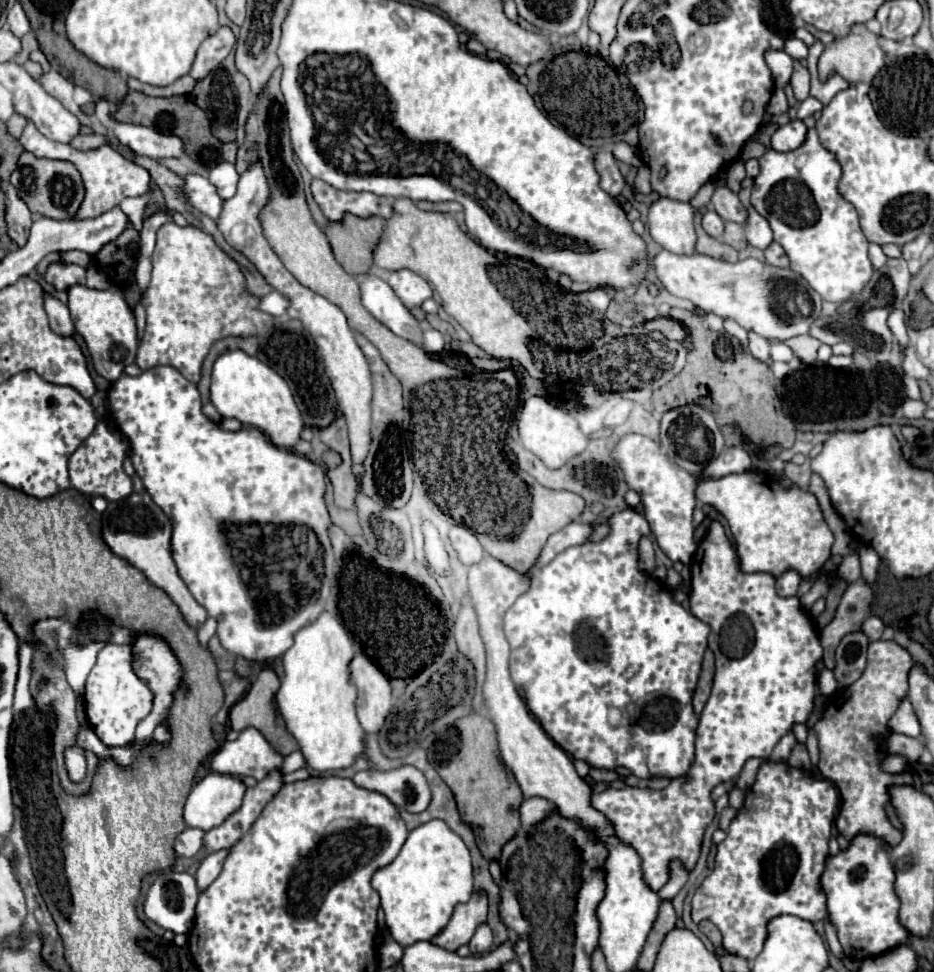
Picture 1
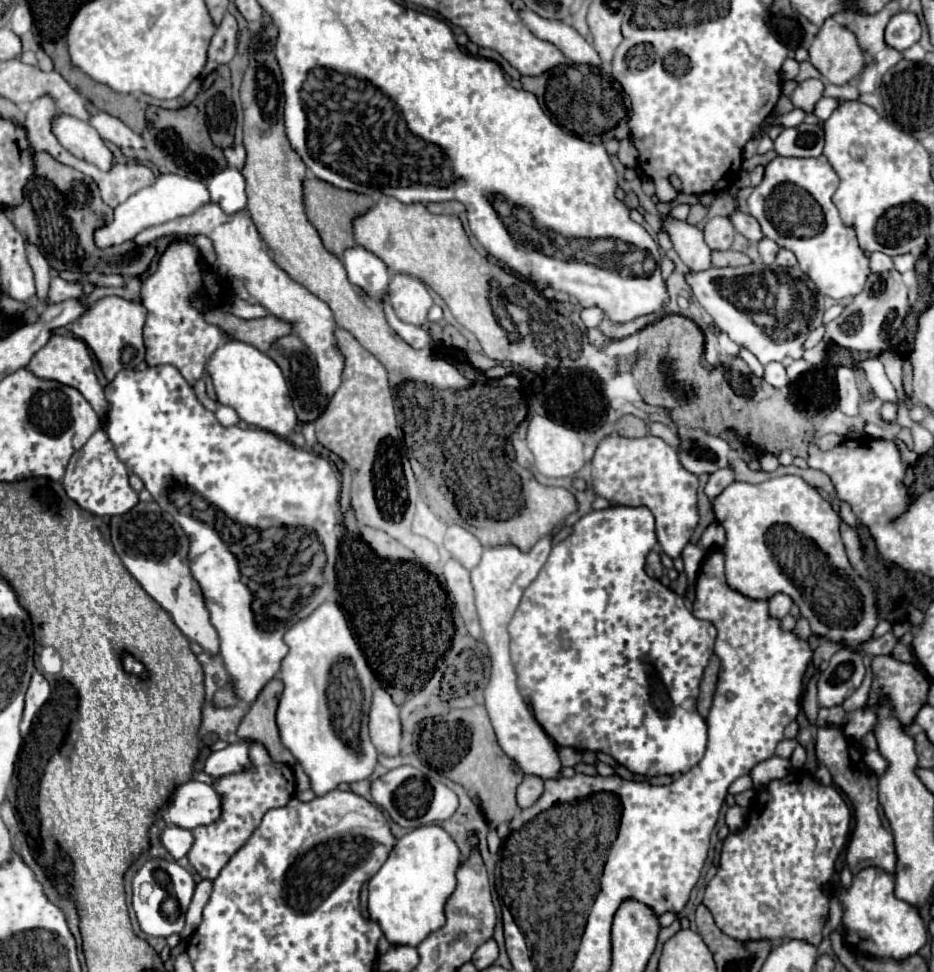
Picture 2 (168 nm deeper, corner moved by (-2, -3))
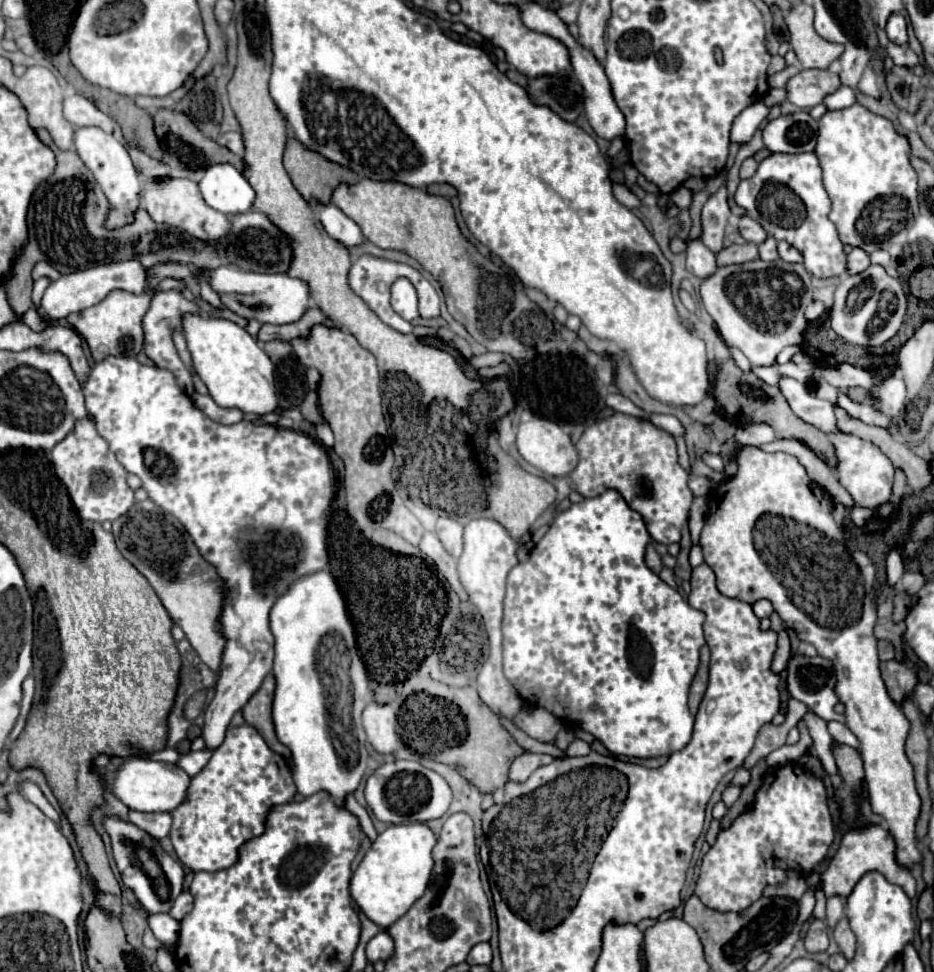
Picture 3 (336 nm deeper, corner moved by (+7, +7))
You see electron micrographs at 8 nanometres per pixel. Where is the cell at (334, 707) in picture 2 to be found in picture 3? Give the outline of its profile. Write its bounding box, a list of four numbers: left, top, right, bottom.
[269,571,371,807]

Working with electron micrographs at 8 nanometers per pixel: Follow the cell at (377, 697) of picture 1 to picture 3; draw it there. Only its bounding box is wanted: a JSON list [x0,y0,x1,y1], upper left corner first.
[363,703,397,755]

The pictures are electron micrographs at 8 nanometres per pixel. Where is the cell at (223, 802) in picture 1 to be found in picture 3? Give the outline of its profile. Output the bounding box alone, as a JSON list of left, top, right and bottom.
[93,755,189,811]

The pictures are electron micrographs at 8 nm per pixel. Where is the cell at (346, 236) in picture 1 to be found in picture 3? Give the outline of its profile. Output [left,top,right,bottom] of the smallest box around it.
[285,137,359,203]

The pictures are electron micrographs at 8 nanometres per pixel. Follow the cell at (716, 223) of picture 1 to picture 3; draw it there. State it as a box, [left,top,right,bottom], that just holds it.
[701,187,731,253]

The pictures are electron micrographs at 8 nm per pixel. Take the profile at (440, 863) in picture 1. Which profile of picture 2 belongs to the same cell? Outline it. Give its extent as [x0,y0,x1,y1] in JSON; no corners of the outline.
[368,825,462,947]

